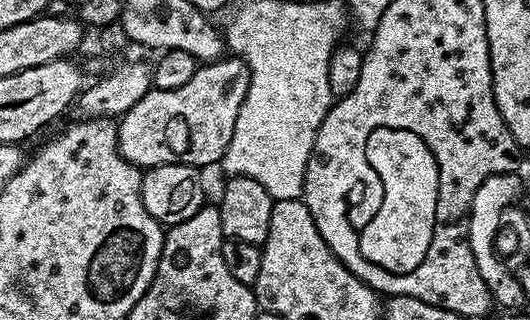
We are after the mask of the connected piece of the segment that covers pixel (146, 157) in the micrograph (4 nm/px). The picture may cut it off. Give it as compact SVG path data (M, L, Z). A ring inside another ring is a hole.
M231 54L204 63L177 90L152 87L118 121L120 154L140 170L162 164L218 165L229 146L229 138L233 138L233 126L237 126L237 114L241 102L245 102L250 77L247 63Z

